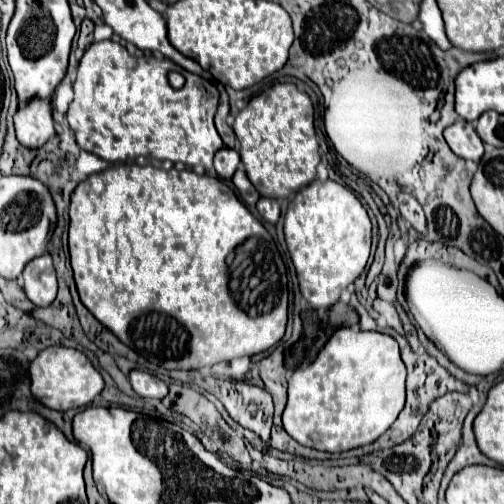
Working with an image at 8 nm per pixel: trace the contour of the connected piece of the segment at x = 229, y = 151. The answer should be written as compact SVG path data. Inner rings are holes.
M220 148L214 156L214 168L216 168L216 174L224 180L230 180L232 174L236 172L236 166L240 162L240 156L238 156L238 150L236 148Z

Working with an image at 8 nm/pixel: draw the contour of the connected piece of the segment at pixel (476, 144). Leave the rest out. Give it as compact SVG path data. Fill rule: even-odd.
M460 118L458 122L454 122L444 130L444 138L452 148L452 152L460 158L478 162L484 154L484 142L476 134L476 128L472 122L466 122Z

